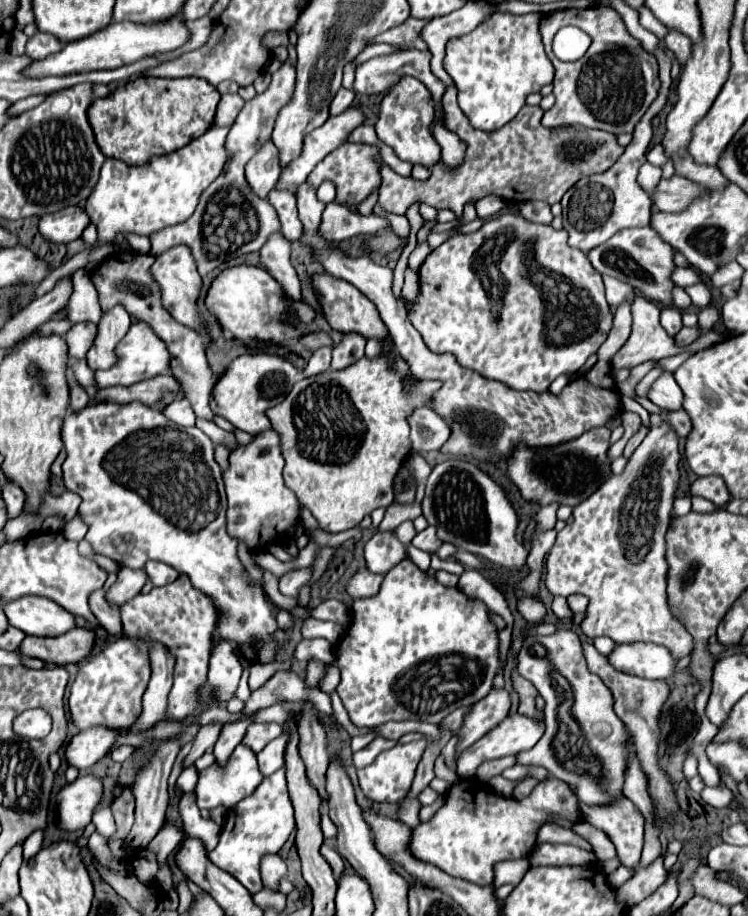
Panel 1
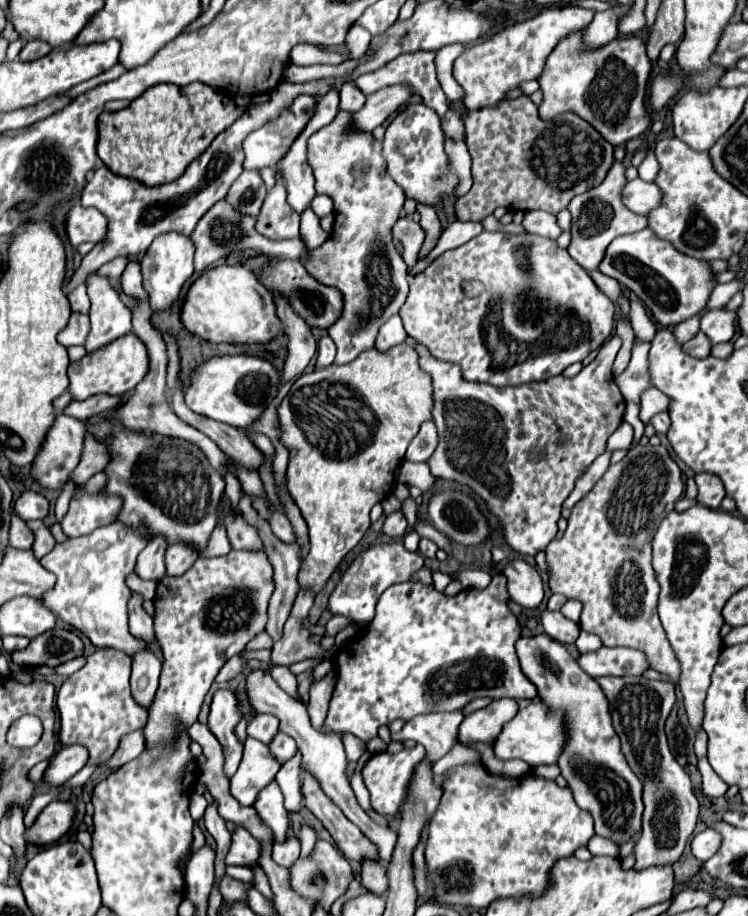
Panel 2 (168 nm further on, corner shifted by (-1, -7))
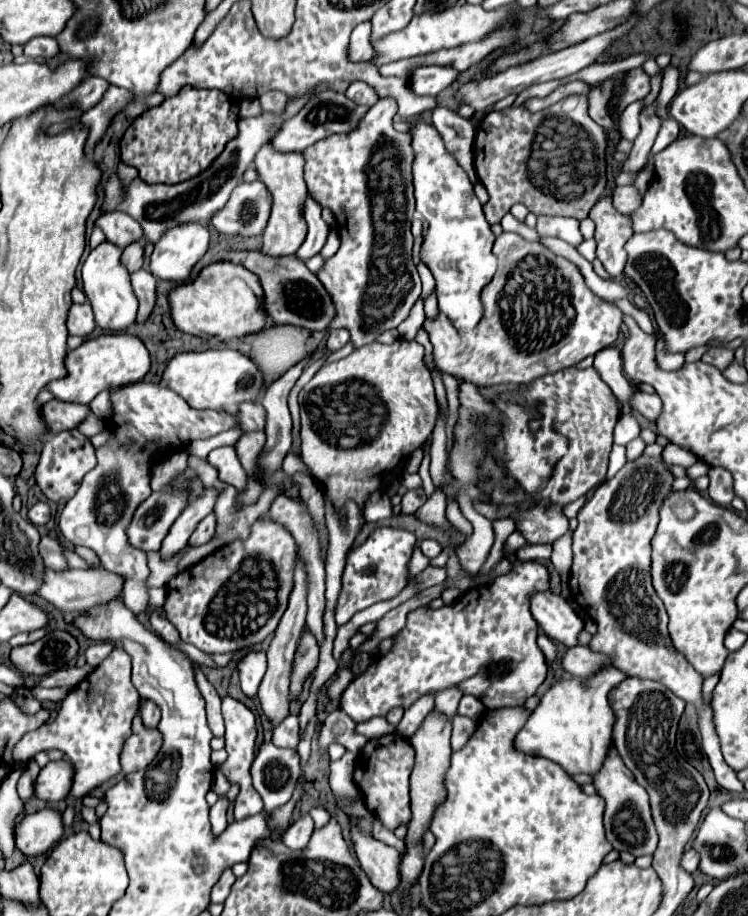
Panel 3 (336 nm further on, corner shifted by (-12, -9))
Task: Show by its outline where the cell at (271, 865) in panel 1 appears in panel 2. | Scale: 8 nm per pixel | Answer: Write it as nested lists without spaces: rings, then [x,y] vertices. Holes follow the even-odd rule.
[[[288,834],[284,842],[274,844],[272,860],[274,860],[274,862],[278,862],[278,864],[280,864],[280,866],[284,866],[284,868],[292,866],[292,864],[298,860],[298,856],[300,856],[300,840],[298,840],[296,836]]]

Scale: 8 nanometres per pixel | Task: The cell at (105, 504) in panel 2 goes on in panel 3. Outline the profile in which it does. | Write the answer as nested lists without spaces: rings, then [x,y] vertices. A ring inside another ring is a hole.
[[[135,382],[133,386],[123,386],[121,390],[111,394],[113,400],[113,438],[97,448],[97,466],[85,474],[81,488],[67,502],[59,518],[59,530],[71,544],[81,544],[99,556],[105,570],[121,574],[125,578],[123,584],[123,600],[125,606],[135,614],[149,612],[149,566],[147,554],[141,550],[133,550],[127,542],[127,526],[133,518],[135,508],[151,496],[151,446],[159,444],[165,450],[181,450],[189,442],[197,438],[211,438],[223,430],[241,424],[245,432],[263,430],[265,428],[265,410],[257,402],[257,406],[241,406],[241,418],[233,418],[231,414],[221,414],[217,410],[195,410],[185,400],[179,398],[165,384],[151,382]]]

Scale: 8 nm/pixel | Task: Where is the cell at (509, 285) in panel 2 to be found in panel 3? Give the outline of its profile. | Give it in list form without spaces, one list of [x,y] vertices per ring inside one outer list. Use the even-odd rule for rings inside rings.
[[[503,232],[501,236],[497,236],[493,254],[499,260],[499,268],[493,280],[481,290],[485,314],[473,332],[459,332],[443,312],[437,312],[435,318],[425,318],[423,330],[429,334],[429,340],[433,344],[433,360],[437,368],[451,376],[465,378],[479,387],[521,385],[533,382],[535,378],[549,372],[553,374],[571,368],[585,356],[593,356],[599,350],[615,344],[625,314],[615,304],[609,304],[595,296],[587,288],[581,270],[573,262],[563,256],[555,256],[539,242],[529,242],[515,232]]]

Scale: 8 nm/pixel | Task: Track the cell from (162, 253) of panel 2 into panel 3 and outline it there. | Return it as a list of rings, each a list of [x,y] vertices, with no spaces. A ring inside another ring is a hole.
[[[189,222],[165,232],[165,238],[155,244],[151,256],[151,272],[165,282],[187,282],[193,266],[209,248],[209,228],[201,222]]]

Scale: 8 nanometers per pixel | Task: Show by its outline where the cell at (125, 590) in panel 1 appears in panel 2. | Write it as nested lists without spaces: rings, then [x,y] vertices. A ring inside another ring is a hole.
[[[156,536],[148,542],[148,546],[140,552],[138,562],[136,562],[136,574],[142,580],[154,580],[158,582],[166,574],[166,564],[164,564],[164,554],[166,554],[166,540],[162,536]]]

